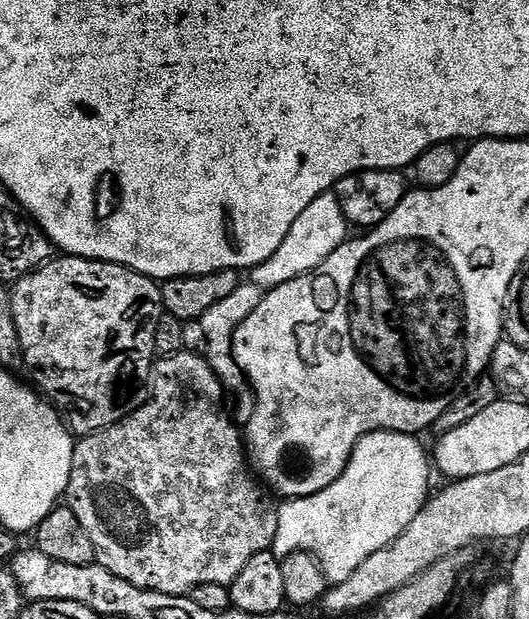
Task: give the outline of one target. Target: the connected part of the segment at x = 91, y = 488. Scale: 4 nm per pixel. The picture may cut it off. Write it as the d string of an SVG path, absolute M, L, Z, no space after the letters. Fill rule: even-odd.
M183 350L176 356L165 357L157 365L156 375L152 380L153 384L154 400L148 401L147 404L139 403L133 412L129 412L117 424L110 428L104 428L100 432L91 432L90 435L81 437L75 443L72 474L66 487L65 503L72 510L72 514L76 514L76 518L80 518L80 526L84 526L84 530L88 530L88 538L92 540L97 563L101 564L103 568L107 568L112 574L116 574L116 578L124 578L124 582L132 582L132 586L137 588L169 596L184 596L196 586L205 584L229 586L240 574L240 570L244 570L244 566L248 566L248 562L252 562L252 558L256 558L256 554L273 549L276 538L276 522L278 521L275 501L270 501L262 493L263 485L256 479L255 473L248 463L243 433L232 423L228 412L228 417L226 417L226 412L222 409L224 389L222 383L216 378L212 366L206 361L205 355Z

